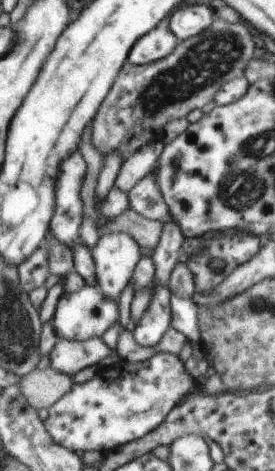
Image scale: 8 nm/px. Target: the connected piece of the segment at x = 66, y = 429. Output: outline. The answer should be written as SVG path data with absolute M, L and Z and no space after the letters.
M158 352L149 360L138 362L136 370L125 368L111 371L106 376L97 376L85 383L74 384L60 401L52 405L50 418L45 423L55 440L69 450L108 453L158 429L170 416L171 410L199 388L197 377L187 370L186 363L177 354Z

